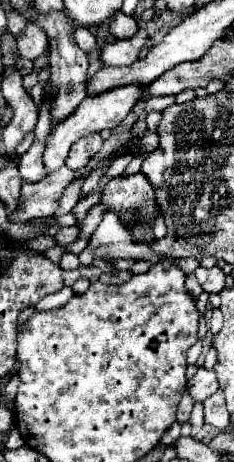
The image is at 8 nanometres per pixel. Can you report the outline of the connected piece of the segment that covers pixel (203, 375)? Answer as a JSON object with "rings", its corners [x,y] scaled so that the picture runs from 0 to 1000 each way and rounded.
{"rings":[[[846,797],[838,814],[803,827],[803,853],[838,870],[872,870],[889,857],[906,857],[932,844],[932,818],[915,801],[889,797]]]}

